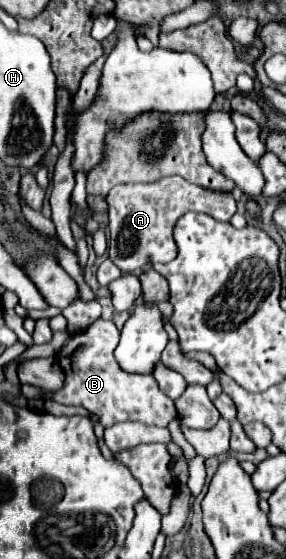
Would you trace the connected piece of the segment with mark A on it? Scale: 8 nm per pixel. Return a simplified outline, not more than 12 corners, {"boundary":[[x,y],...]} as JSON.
{"boundary":[[168,176],[106,196],[110,260],[126,272],[176,258],[186,212],[218,222],[232,194]]}

